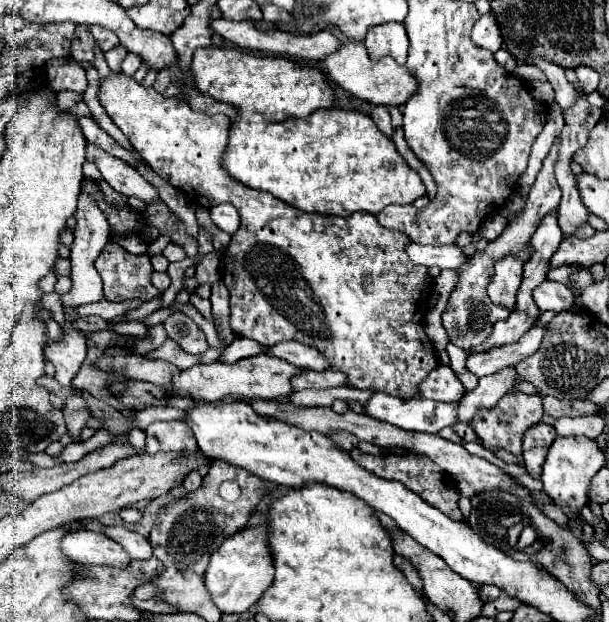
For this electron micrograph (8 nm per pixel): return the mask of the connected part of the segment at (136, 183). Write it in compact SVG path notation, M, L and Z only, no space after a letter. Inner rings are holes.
M87 144L87 160L95 162L103 180L115 190L125 196L139 196L141 200L157 198L157 190L127 162L107 154L95 144Z

